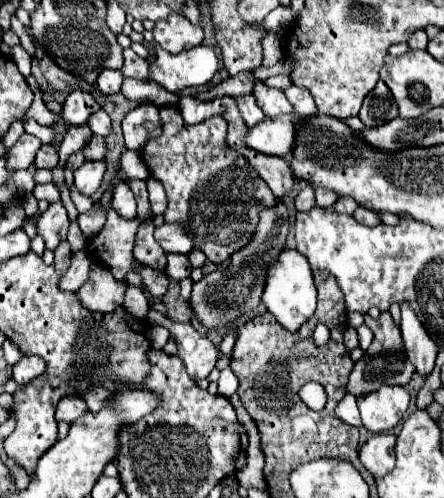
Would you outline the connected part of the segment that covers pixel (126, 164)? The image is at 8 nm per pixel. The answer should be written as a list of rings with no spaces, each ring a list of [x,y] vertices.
[[[127,149],[127,151],[121,155],[120,166],[128,177],[146,180],[149,176],[149,170],[141,159],[140,151],[129,151],[129,149]]]

